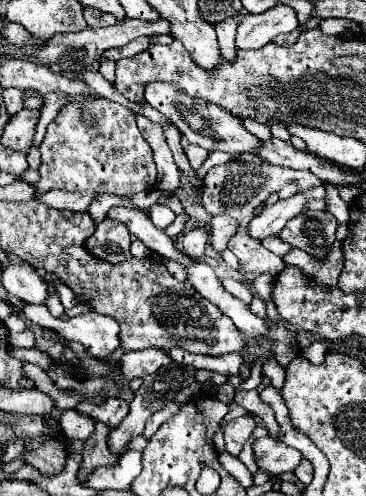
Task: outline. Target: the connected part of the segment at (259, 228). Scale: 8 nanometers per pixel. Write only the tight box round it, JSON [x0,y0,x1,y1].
[249,185,325,239]

